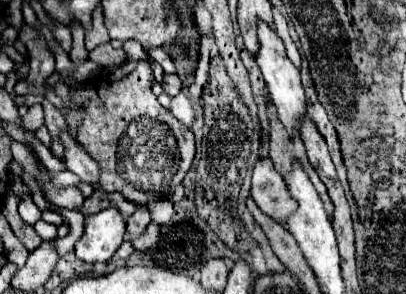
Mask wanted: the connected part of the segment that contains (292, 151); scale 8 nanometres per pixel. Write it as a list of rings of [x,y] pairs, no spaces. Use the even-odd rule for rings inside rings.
[[[270,104],[268,112],[270,112],[270,126],[272,126],[272,130],[270,130],[270,158],[274,162],[274,168],[278,170],[278,174],[286,176],[288,172],[292,172],[294,164],[298,162],[302,166],[302,170],[308,174],[308,178],[312,180],[314,188],[320,194],[320,200],[326,206],[328,216],[332,218],[332,212],[334,212],[332,200],[330,200],[328,192],[326,192],[326,186],[322,184],[322,180],[318,178],[318,174],[314,172],[314,168],[310,166],[310,162],[306,158],[306,150],[304,150],[302,138],[298,134],[296,134],[296,138],[288,138],[288,132],[280,124],[280,120],[276,118],[276,110],[274,110],[272,104]]]

